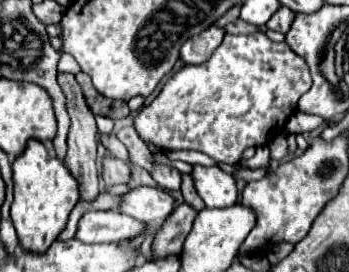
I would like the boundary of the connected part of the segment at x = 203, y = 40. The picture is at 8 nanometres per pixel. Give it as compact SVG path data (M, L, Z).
M211 26L207 30L203 30L201 34L191 36L181 46L181 60L185 64L203 64L209 56L213 56L213 52L221 44L223 36L225 36L223 28L217 28L217 26Z

